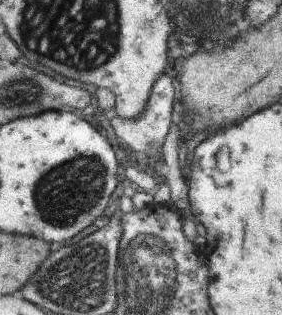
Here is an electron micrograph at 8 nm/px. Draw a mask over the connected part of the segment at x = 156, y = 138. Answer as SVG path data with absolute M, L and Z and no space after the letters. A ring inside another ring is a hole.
M163 75L154 84L148 107L146 107L146 111L144 111L138 119L132 119L132 117L126 119L126 117L116 115L110 120L115 135L135 156L138 156L142 161L147 163L149 173L154 171L159 173L160 176L163 175L164 178L167 168L162 155L162 145L164 145L166 135L168 135L168 131L170 131L172 113L174 113L174 101L176 101L174 81L172 81L172 77ZM170 97L172 97L172 101L170 101Z

